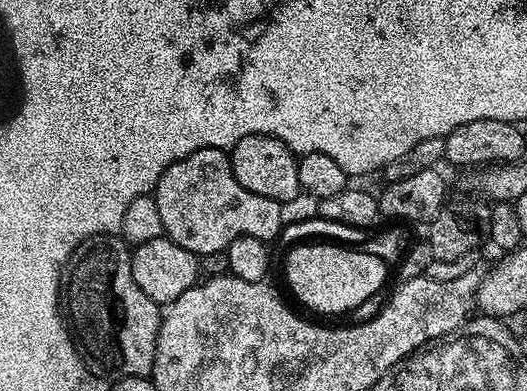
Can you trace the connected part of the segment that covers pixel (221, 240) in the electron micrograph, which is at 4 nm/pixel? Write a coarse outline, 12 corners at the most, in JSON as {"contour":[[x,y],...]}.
{"contour":[[202,148],[166,168],[164,234],[197,256],[238,236],[271,243],[281,203],[242,188],[231,157]]}

